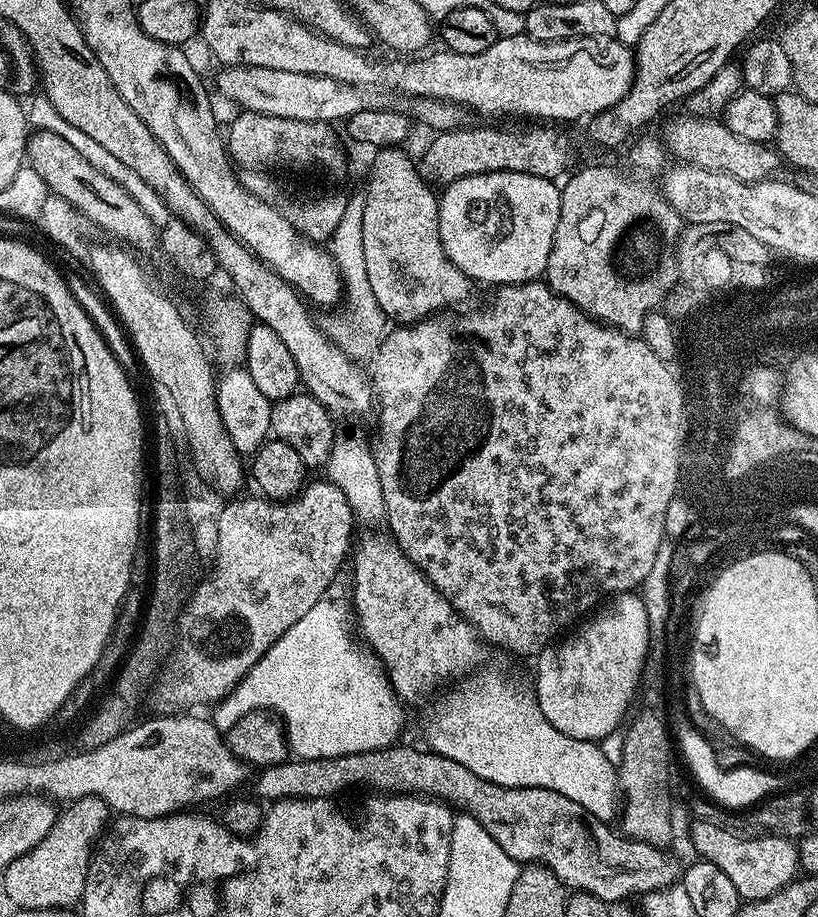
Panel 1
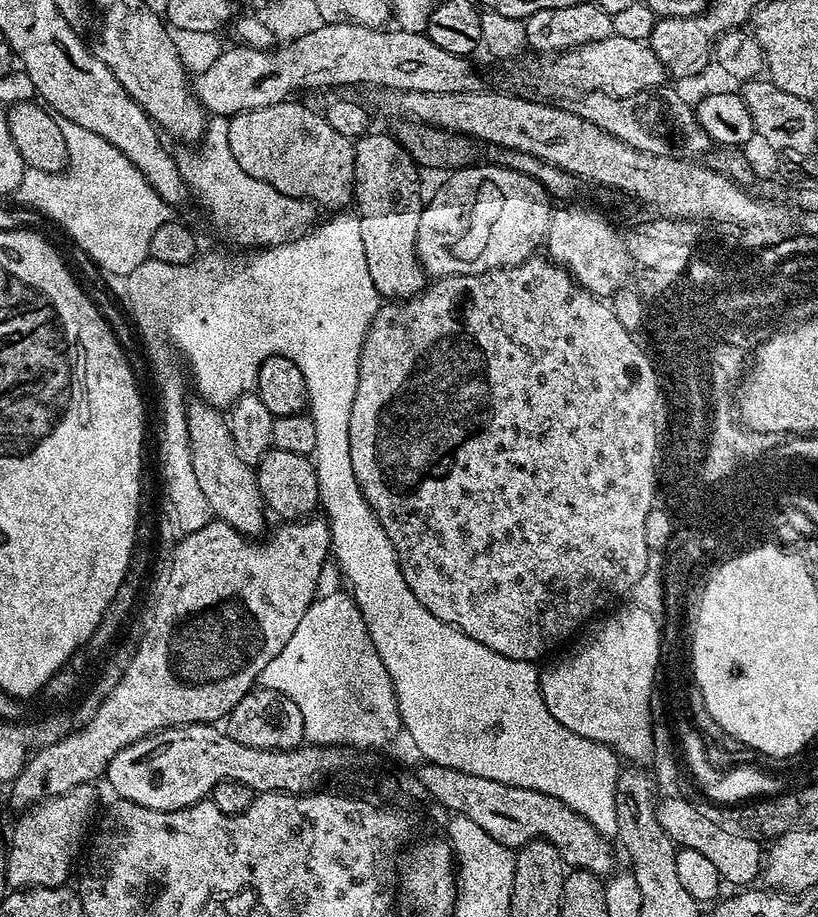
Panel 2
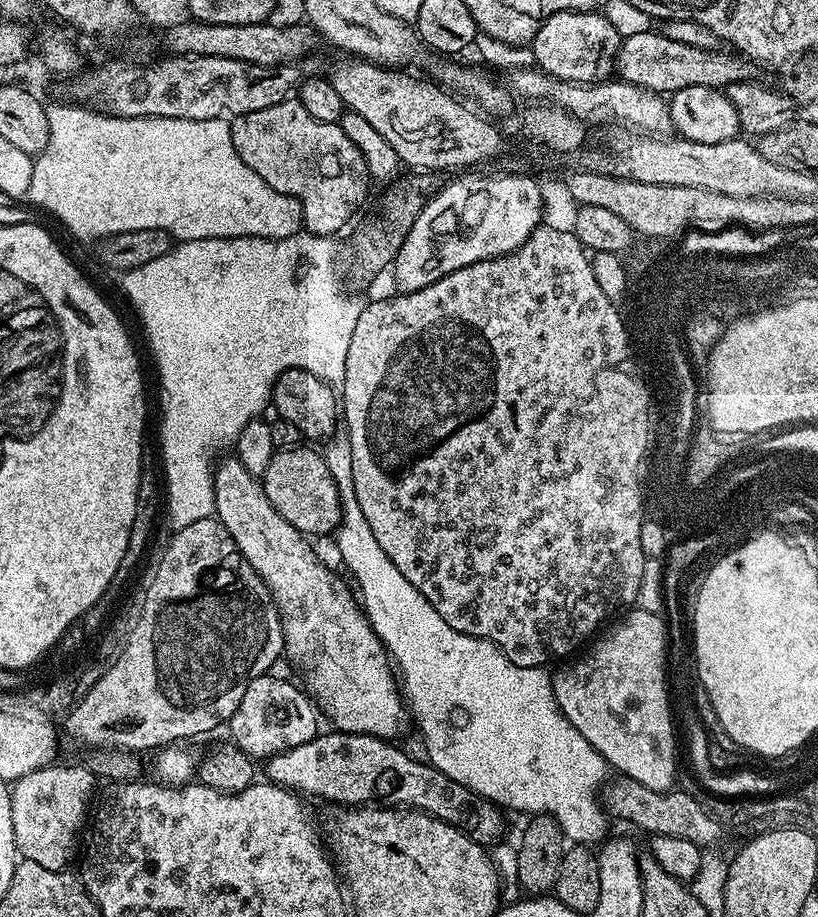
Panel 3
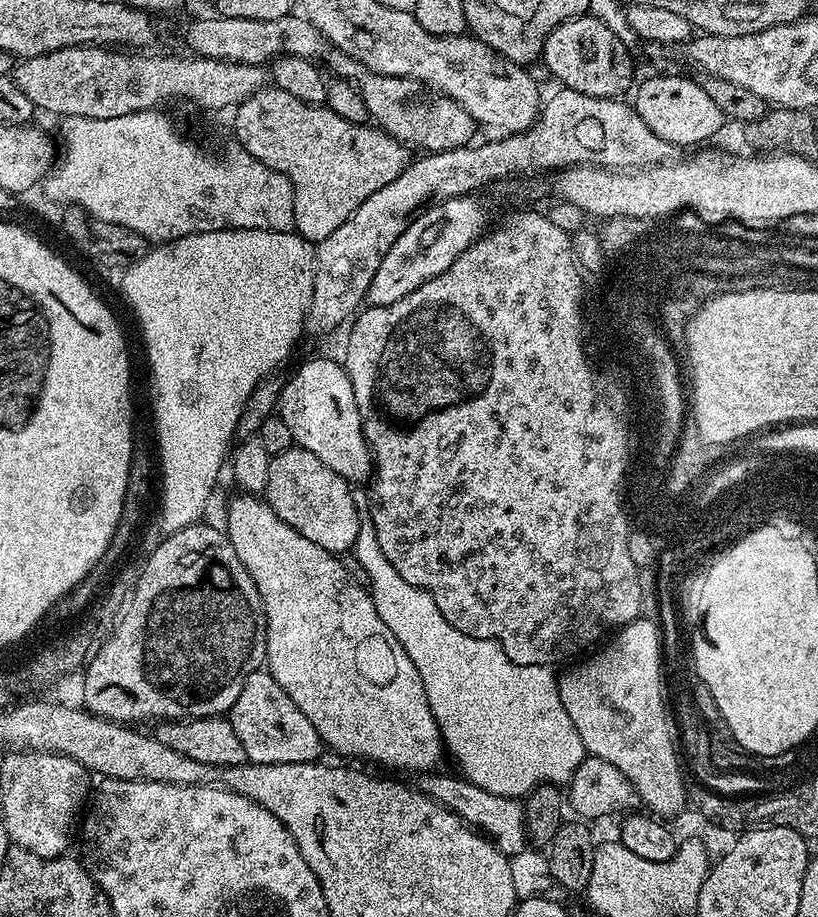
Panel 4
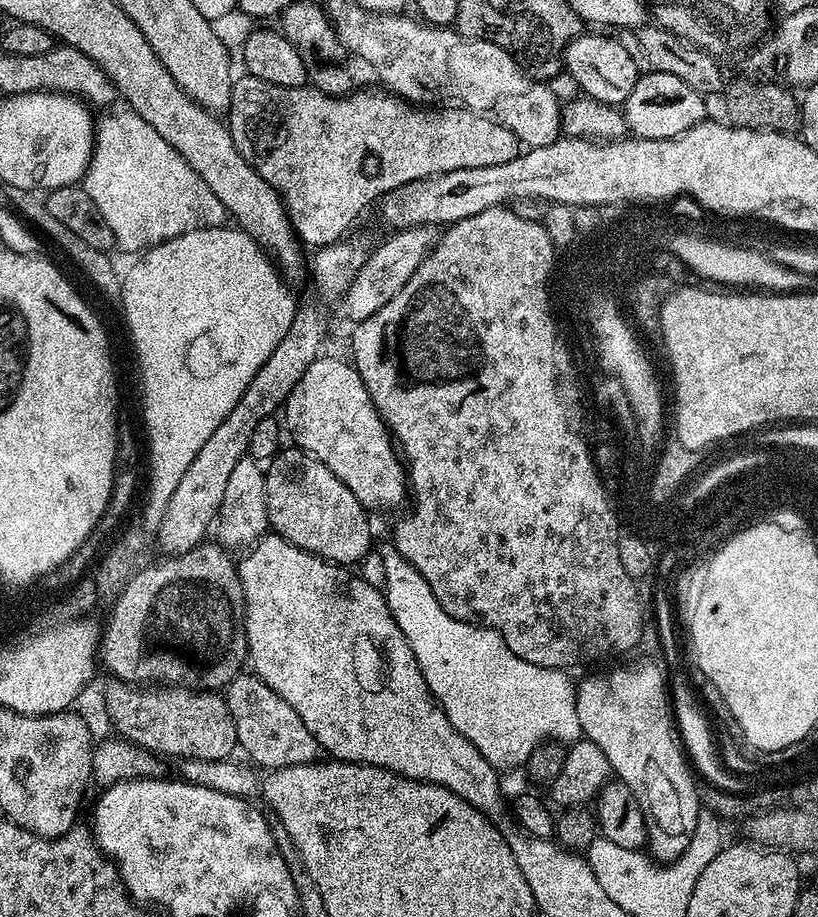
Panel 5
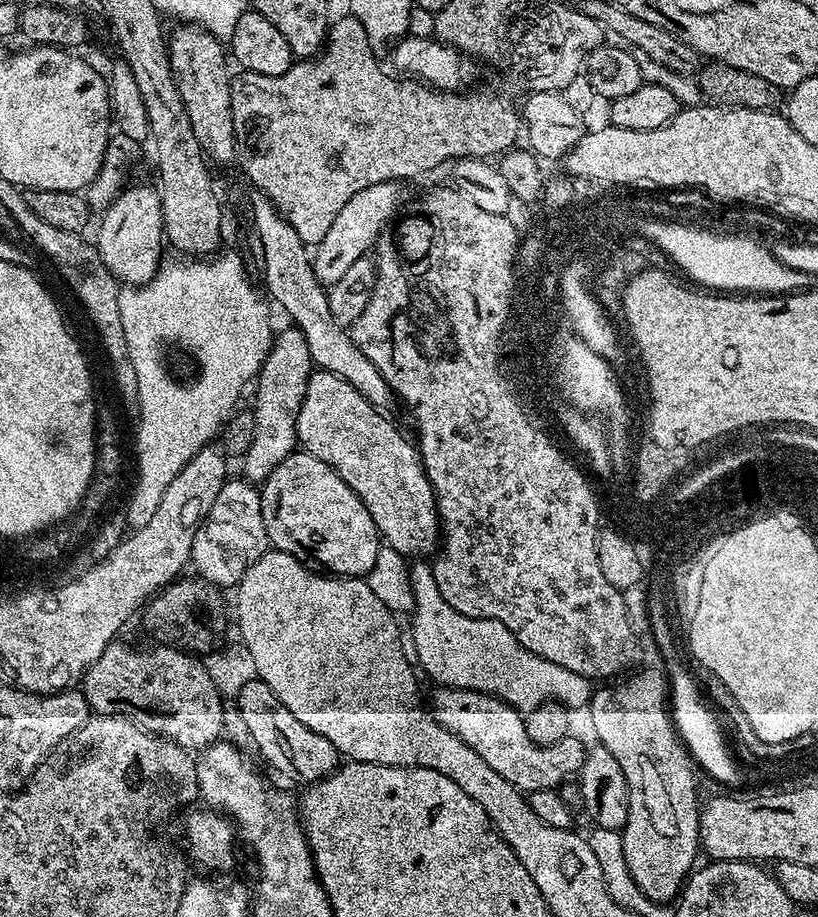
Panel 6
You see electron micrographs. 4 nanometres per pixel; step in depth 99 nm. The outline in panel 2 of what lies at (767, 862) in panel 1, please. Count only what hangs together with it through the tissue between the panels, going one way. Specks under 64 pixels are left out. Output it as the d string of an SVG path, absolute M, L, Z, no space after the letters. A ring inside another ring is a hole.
M680 796L663 797L656 805L658 822L662 822L662 830L670 834L670 838L680 848L698 850L698 854L703 854L714 866L718 866L721 881L736 886L748 886L752 879L759 877L762 872L762 844L758 841L751 841L750 838L738 838L728 831L723 831L721 827L714 826L713 822L701 813L697 805L684 800Z

